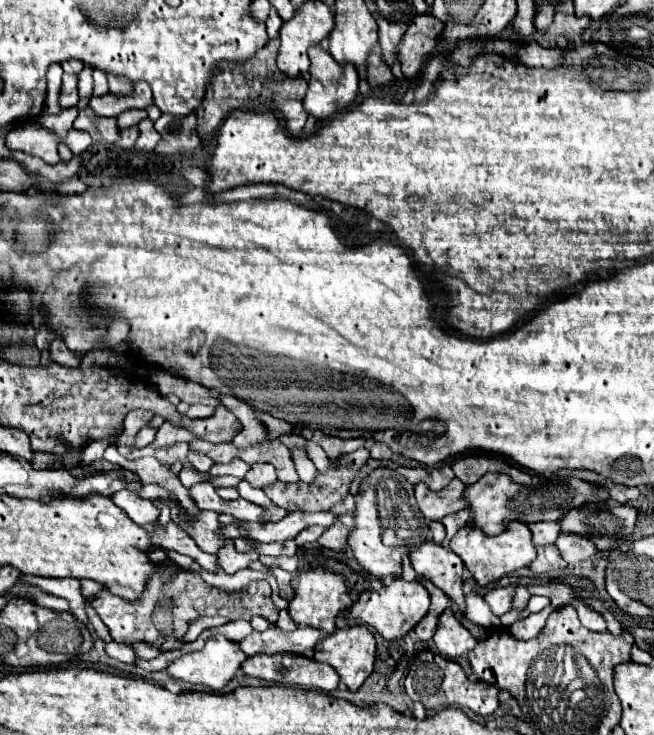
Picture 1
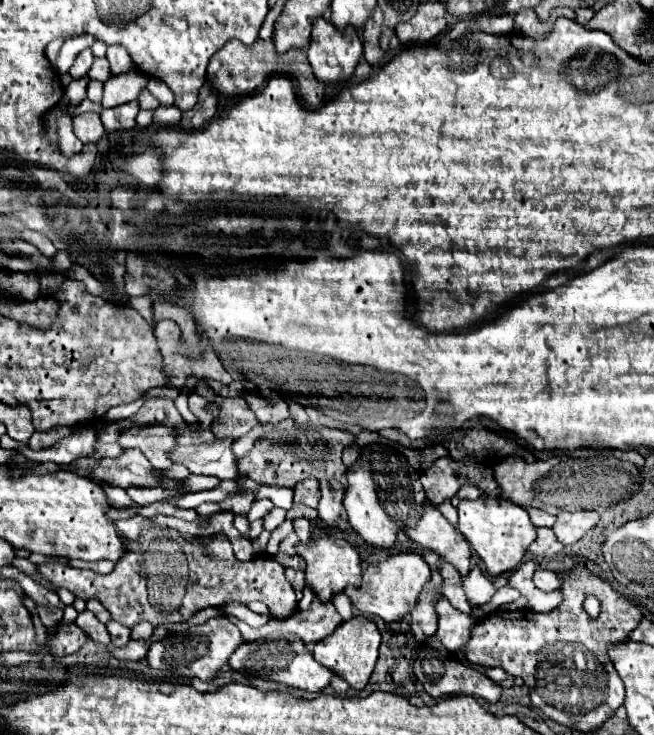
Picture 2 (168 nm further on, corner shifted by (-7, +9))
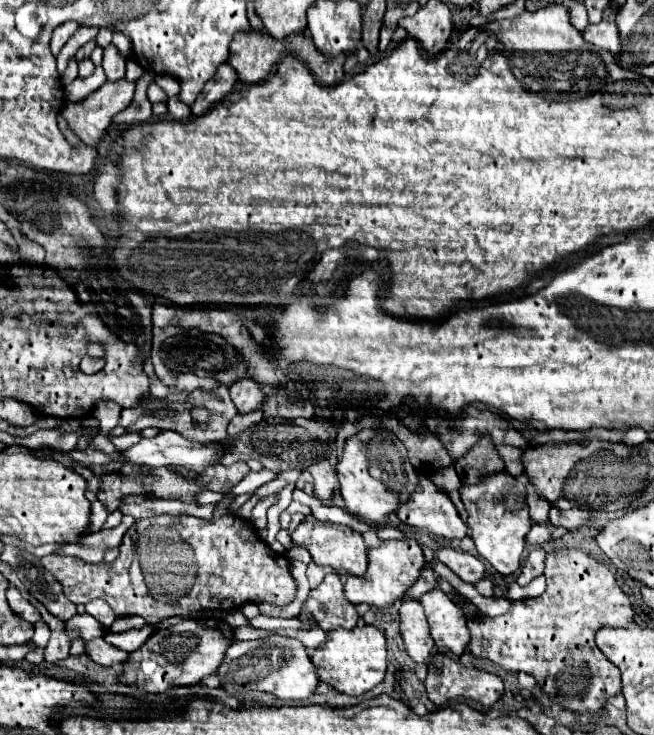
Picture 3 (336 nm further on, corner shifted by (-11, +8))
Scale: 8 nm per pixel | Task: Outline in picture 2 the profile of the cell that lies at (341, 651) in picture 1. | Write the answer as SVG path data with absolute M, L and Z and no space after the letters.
M356 616L356 618L340 624L340 628L336 628L336 632L332 636L326 636L324 640L320 640L314 646L314 658L316 658L316 662L320 662L328 670L332 670L336 676L344 678L350 684L350 688L364 690L364 686L368 684L368 678L374 670L374 664L378 660L378 646L380 646L380 632L378 632L376 624L368 618Z

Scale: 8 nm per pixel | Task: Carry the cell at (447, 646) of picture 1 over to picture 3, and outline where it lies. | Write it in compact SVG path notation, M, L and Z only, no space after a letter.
M432 589L430 593L422 595L420 603L424 605L436 645L448 647L454 655L462 655L470 641L466 617L462 611L440 589Z

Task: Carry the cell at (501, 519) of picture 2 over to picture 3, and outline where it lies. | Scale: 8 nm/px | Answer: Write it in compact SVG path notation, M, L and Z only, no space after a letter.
M496 473L486 477L480 485L460 487L462 503L468 511L470 537L476 543L478 553L500 573L512 575L520 567L522 551L526 545L526 535L532 527L532 519L526 505L526 485L508 473Z

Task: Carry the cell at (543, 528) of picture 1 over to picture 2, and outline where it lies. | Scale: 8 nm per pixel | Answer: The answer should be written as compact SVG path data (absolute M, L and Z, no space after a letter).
M530 508L528 512L530 512L532 524L534 524L536 528L542 528L542 526L548 526L548 528L550 528L550 526L556 522L556 518L554 518L552 514L544 512L544 510L534 510L534 508Z

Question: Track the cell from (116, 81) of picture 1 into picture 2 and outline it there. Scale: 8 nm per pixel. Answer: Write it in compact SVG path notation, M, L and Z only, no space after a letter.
M112 44L106 50L106 58L110 62L110 70L112 74L124 74L132 70L132 58L128 54L128 50L120 44Z

